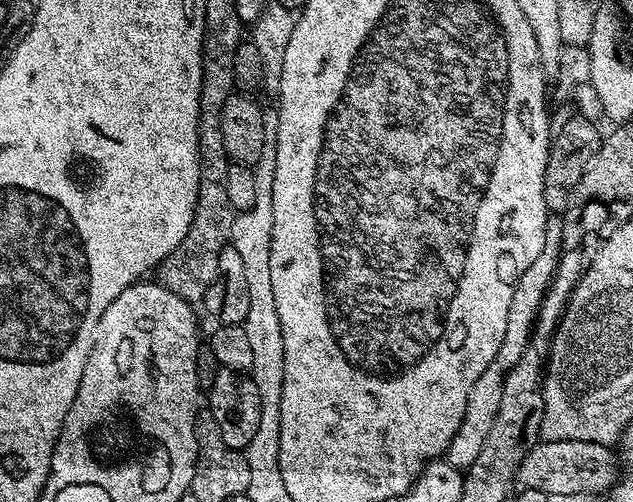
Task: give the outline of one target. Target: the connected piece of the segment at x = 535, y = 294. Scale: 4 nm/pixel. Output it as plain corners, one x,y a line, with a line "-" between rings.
551,216
547,219
545,228
545,248
541,248
541,256
533,260
533,264
521,277
514,283
513,304
509,304
509,324
505,324
505,340
502,341
501,348
498,349
497,356
477,376
477,384
485,386
485,392
493,396
493,408
498,408
500,404
500,394
503,391
503,381
507,371
511,369
517,360
521,360
521,352
525,352
527,339
531,336
531,328
535,324
535,317
539,311
541,300
547,291
547,285
551,283
551,278
555,274
555,269
559,263
559,251
561,249
561,222
558,217

